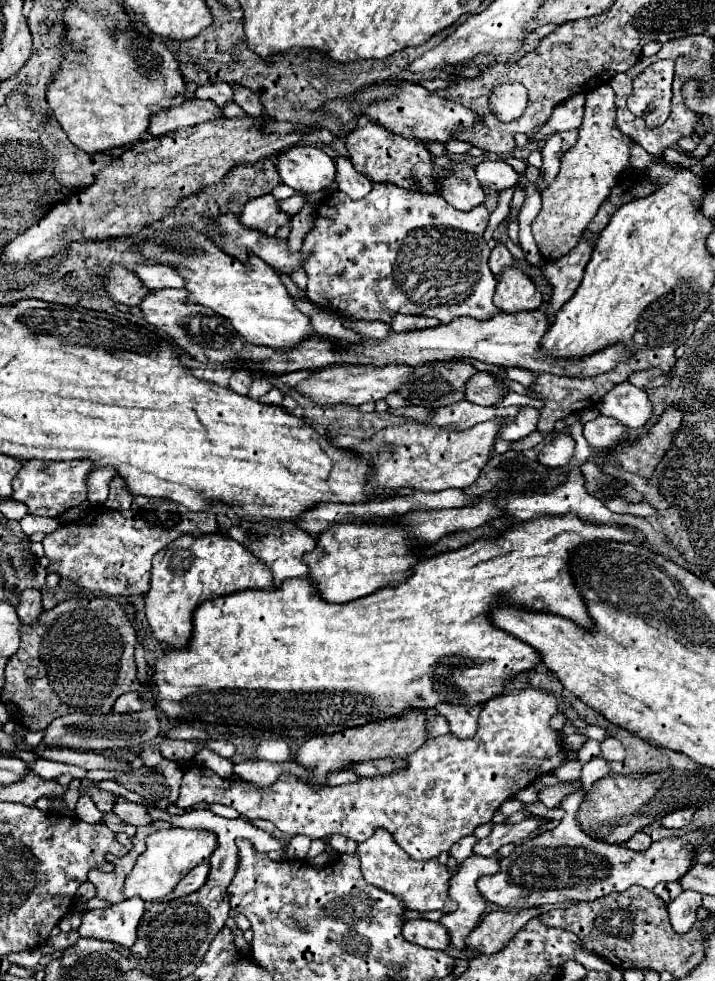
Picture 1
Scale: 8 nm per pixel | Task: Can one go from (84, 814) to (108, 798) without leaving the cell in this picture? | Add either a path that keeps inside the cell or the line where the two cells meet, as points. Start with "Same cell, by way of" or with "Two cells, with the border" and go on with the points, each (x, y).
Two cells, with the border (80, 796), (83, 796), (83, 794), (87, 794), (87, 796), (90, 796), (90, 799), (92, 799), (92, 801), (95, 803), (95, 806), (103, 814)

